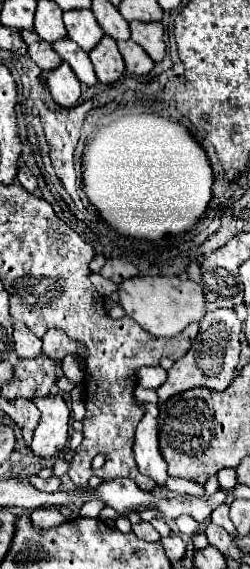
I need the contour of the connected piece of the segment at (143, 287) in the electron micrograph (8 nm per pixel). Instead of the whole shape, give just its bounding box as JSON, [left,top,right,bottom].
[118,277,206,337]

